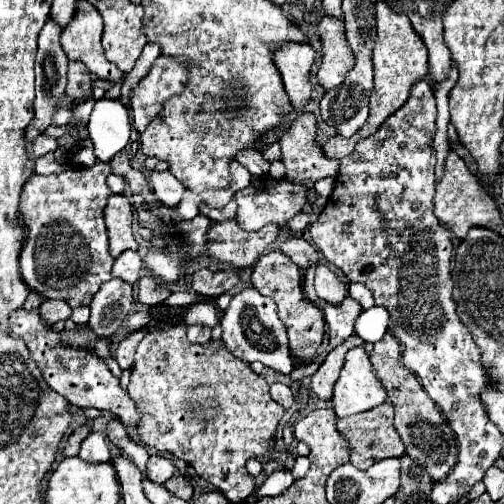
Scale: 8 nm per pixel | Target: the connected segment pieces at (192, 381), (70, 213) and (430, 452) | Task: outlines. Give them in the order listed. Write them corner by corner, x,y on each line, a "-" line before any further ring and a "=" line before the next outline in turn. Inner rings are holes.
184,325
176,329
150,331
142,339
134,355
128,393
142,413
142,423
138,425
142,443
188,461
196,469
198,477
212,483
230,501
242,501
254,493
254,479
244,469
244,463
250,457
268,457
280,463
294,463
290,451
276,449
276,429
284,415
284,407
270,397
266,379
256,375
248,363
234,357
224,345
216,345
212,341
206,345
188,343
-
198,387
214,387
214,391
218,391
218,399
190,399
190,391
198,391
=
96,161
96,165
88,169
66,165
60,175
44,177
34,173
22,187
20,213
26,229
26,239
20,253
20,273
26,285
44,299
64,299
72,309
90,305
100,285
110,279
114,259
108,253
108,235
102,219
106,199
112,195
110,187
106,185
106,175
110,173
110,165
100,161
=
386,333
378,343
374,343
370,361
374,367
374,375
378,375
380,383
388,393
388,399
394,405
394,427
406,445
406,455
416,461
422,461
434,481
446,479
446,475
452,471
456,463
456,453
458,453
456,435
446,423
440,409
434,405
434,401
420,385
418,377
410,373
408,367
402,363
400,343
390,333

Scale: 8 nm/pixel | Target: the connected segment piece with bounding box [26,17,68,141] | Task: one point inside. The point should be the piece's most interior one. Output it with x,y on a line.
51,62

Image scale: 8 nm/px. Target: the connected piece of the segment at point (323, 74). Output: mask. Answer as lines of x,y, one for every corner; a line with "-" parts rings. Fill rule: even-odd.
322,17
314,25
314,31
322,41
322,61
320,61
316,79
328,91
344,81
346,73
354,65
354,57
346,41
342,23
338,19

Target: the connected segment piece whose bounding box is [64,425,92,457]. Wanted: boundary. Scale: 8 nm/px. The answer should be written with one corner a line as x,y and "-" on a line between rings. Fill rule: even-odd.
82,425
82,427
74,429
74,431
68,435
68,439
66,439
64,457
74,457
74,455
78,453
78,449
80,449
82,439
86,439
90,433
92,433
92,427
90,427
90,425

